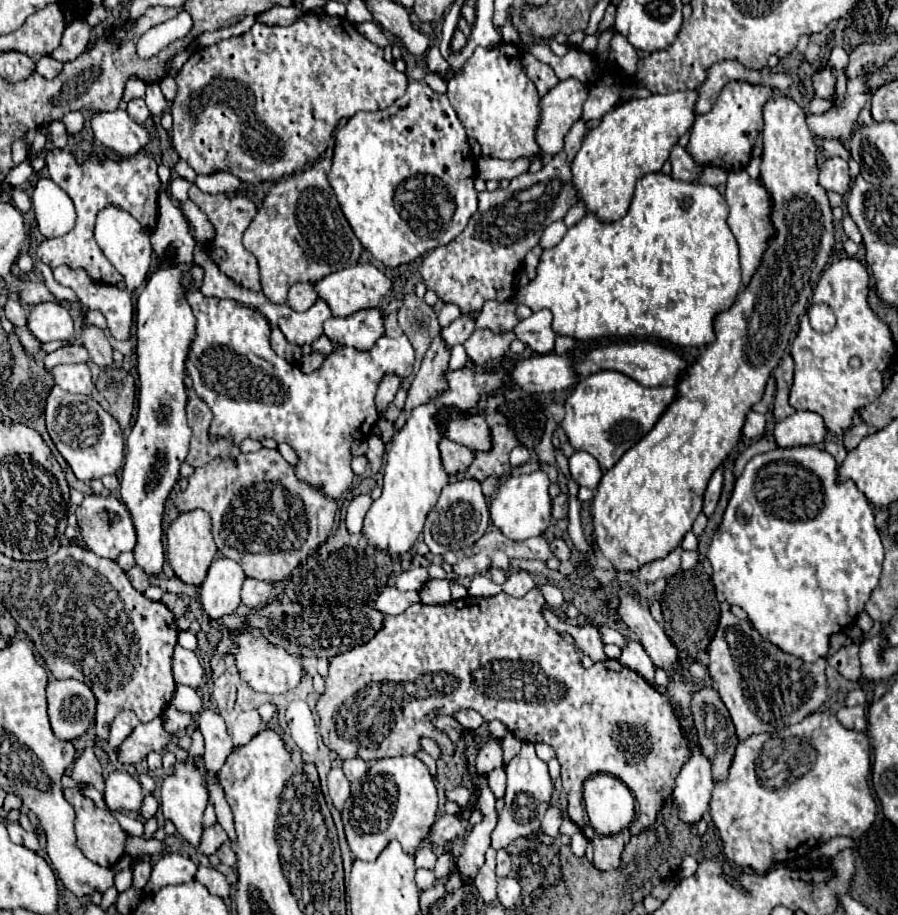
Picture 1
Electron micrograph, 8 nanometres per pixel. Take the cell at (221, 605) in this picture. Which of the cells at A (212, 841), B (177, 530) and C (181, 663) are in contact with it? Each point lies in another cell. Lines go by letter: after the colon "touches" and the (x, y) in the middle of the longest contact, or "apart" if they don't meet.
A: apart
B: touches (208, 570)
C: apart

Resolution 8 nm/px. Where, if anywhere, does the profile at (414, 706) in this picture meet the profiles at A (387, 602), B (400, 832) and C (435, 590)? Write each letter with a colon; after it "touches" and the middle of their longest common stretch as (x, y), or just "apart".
A: touches (403, 611)
B: touches (391, 756)
C: touches (435, 604)

